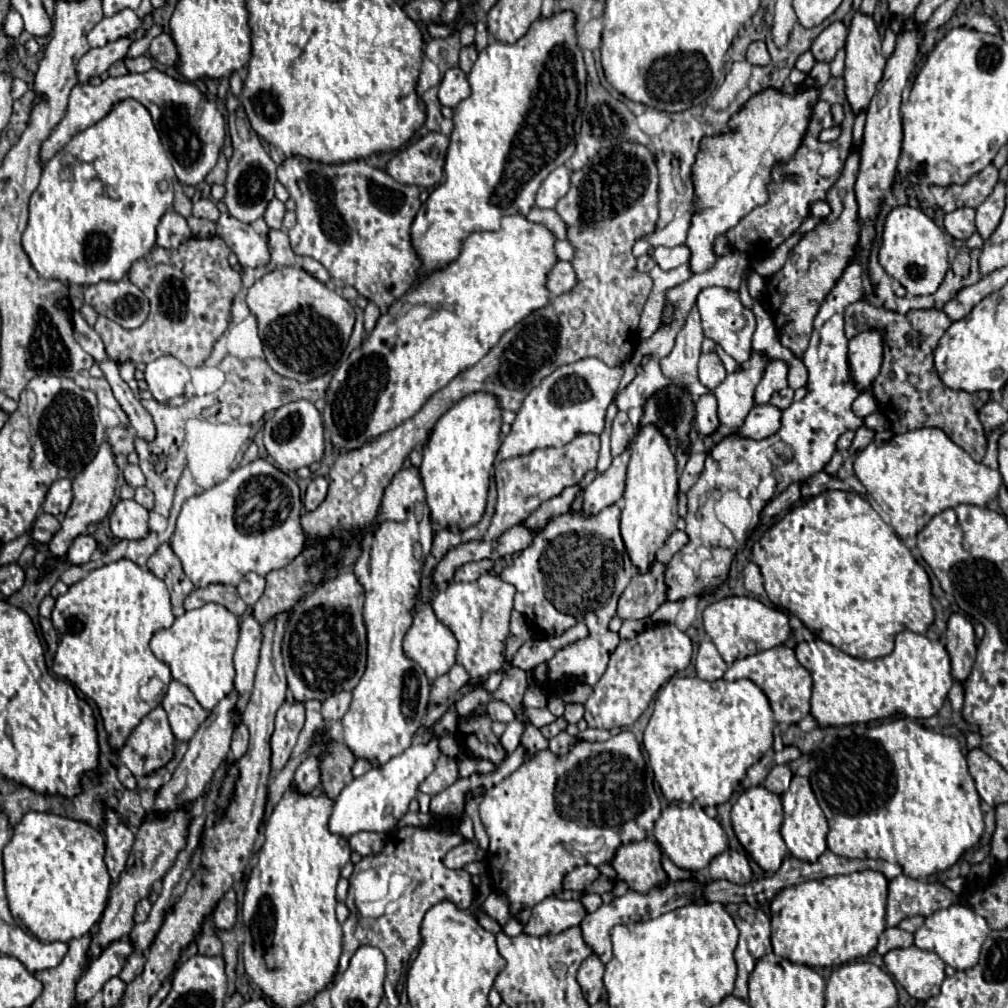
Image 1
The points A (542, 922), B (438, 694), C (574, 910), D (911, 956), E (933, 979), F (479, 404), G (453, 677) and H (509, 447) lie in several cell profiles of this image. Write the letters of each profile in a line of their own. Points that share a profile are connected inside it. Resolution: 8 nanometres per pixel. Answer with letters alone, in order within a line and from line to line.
A C
B G
D E
F
H

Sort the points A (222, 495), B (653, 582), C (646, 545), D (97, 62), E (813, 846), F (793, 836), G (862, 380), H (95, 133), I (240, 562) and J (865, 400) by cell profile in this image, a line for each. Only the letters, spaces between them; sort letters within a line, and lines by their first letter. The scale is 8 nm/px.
A I
B
C
D
E F
G
H
J

